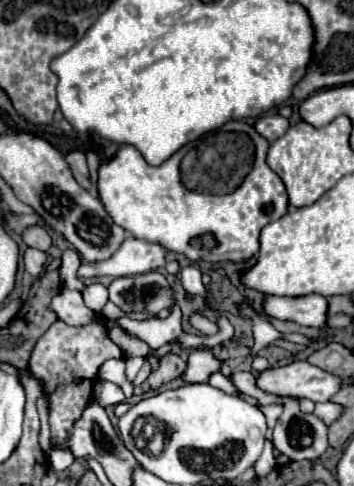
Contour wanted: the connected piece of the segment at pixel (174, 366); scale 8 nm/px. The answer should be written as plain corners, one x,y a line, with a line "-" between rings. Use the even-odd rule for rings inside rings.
166,354
162,360
160,360
160,368
148,376
148,380
144,382
144,386
140,388
142,392
146,392
146,386
150,386
150,390
158,390
162,384
166,382
172,382
176,380
178,376
182,376
186,370
186,362
176,356
176,354

